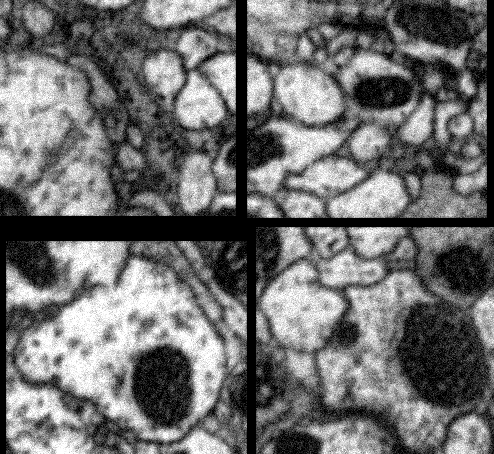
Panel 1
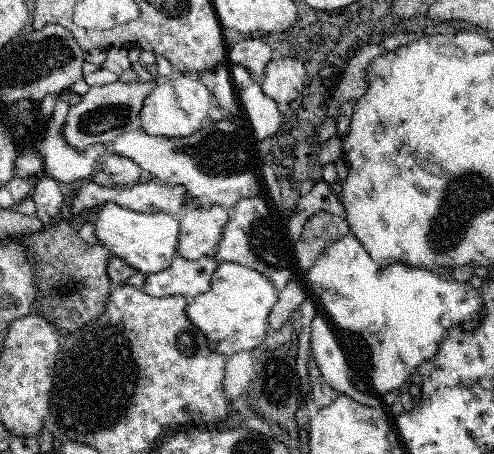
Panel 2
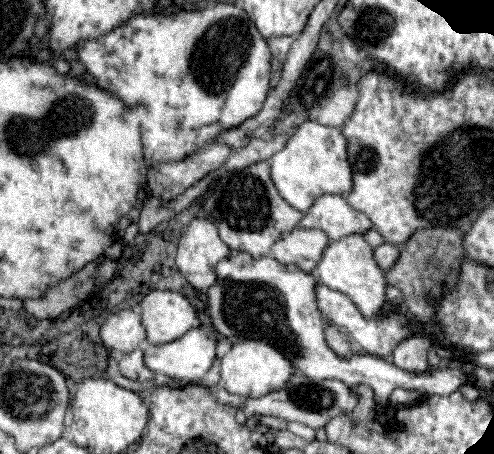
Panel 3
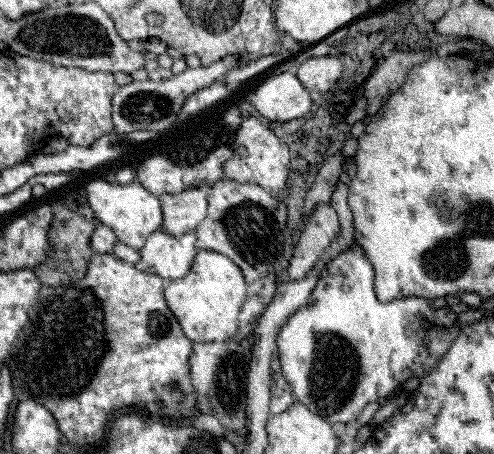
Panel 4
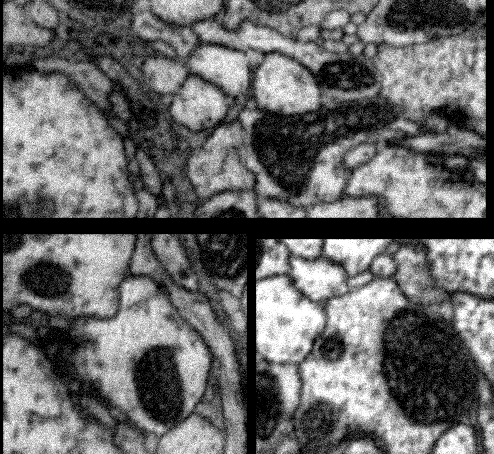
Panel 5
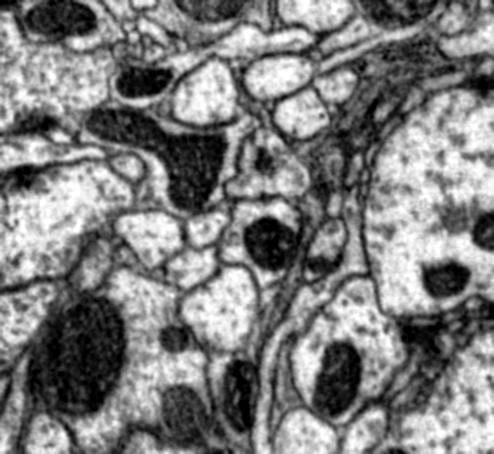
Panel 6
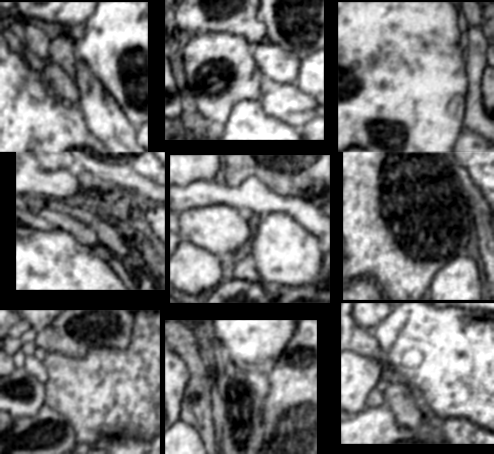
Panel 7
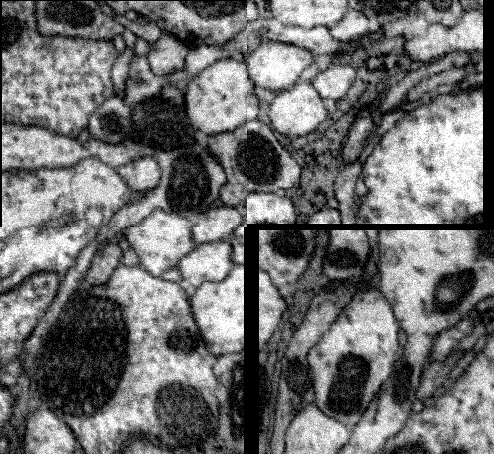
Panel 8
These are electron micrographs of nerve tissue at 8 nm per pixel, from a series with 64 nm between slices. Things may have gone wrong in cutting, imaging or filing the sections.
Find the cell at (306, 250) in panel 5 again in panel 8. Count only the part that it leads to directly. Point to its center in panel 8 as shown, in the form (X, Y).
(222, 223)

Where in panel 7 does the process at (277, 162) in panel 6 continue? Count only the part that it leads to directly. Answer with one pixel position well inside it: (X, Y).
(227, 0)

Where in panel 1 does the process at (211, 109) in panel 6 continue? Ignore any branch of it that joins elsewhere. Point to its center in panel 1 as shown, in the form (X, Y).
(308, 95)

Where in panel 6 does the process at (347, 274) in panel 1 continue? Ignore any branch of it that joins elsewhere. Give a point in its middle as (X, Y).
(193, 267)

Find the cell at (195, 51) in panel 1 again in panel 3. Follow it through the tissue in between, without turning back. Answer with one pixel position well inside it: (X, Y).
(132, 366)

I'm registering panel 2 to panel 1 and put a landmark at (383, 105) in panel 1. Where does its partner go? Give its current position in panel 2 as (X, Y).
(96, 136)

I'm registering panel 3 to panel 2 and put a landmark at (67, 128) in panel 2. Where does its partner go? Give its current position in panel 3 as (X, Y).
(359, 407)

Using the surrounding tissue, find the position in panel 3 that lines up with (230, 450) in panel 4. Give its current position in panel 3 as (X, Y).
(344, 18)

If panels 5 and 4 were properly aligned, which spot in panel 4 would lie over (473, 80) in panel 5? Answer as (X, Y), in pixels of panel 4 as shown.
(21, 103)

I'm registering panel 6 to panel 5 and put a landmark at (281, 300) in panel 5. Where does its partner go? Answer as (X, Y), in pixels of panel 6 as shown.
(220, 289)

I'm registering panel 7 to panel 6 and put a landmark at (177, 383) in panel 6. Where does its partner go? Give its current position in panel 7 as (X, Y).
(304, 400)

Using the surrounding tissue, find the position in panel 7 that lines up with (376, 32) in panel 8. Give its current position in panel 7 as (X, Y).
(120, 173)

